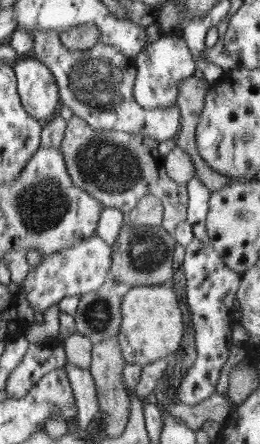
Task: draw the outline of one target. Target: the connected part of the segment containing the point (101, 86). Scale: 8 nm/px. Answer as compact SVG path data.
M55 30L25 31L33 41L31 56L44 62L58 78L63 104L73 111L73 115L82 117L95 129L105 131L136 133L159 141L167 141L177 135L182 124L178 107L147 110L136 103L134 85L137 66L134 58L127 57L117 47L101 42L85 52L74 52L61 44L59 33Z

